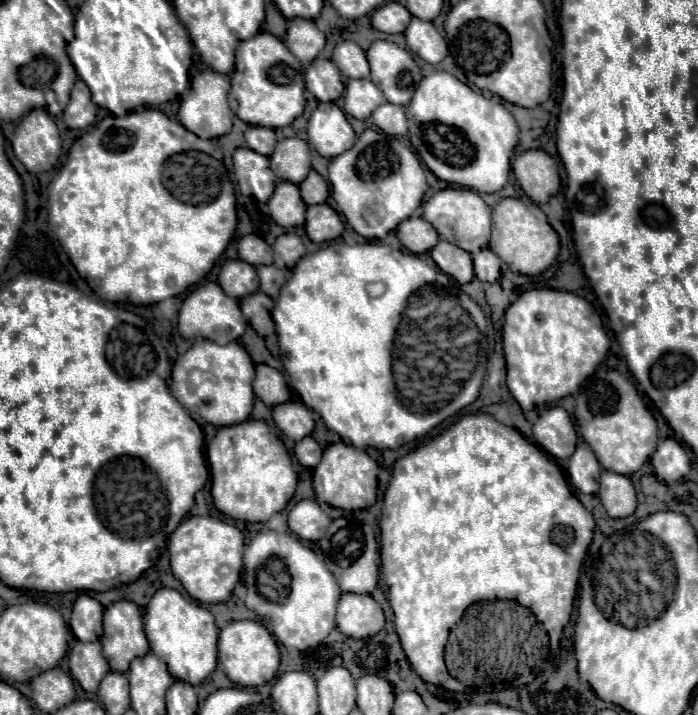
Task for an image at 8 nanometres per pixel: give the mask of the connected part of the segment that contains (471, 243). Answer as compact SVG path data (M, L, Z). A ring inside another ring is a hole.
M446 188L436 192L428 202L424 202L424 218L438 230L438 236L460 246L466 252L478 252L488 246L490 240L490 206L474 192L466 188Z

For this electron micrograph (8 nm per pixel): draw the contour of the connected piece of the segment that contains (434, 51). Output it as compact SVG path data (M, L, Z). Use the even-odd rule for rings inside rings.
M412 18L410 26L404 32L408 48L418 54L422 60L430 64L438 64L448 54L448 46L444 36L434 28L432 22L424 22L418 18Z

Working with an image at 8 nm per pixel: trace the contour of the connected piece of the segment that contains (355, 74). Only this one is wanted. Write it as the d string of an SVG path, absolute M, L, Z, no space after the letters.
M340 42L332 52L332 60L344 78L370 78L366 54L356 42Z

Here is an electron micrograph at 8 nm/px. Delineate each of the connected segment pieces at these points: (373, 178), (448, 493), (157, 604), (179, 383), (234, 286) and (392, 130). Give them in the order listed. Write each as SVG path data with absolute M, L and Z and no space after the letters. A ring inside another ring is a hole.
M368 128L350 150L332 158L327 180L331 196L334 196L348 224L360 236L376 240L386 238L402 220L410 218L420 208L422 196L428 188L418 156L396 138L372 128Z
M468 414L468 416L462 416L458 422L452 424L442 434L431 439L428 444L424 444L418 450L406 454L404 458L396 460L394 470L392 470L392 480L388 484L388 490L386 490L384 498L386 500L384 500L384 506L382 506L382 516L380 516L379 522L380 558L382 562L379 570L379 579L387 584L385 585L385 592L390 606L394 610L394 614L396 614L394 626L398 636L400 636L402 648L404 648L404 652L408 656L408 662L412 664L414 672L422 680L426 680L430 684L436 684L436 686L442 686L442 688L452 690L452 692L462 692L464 690L462 683L446 672L444 646L446 646L446 640L448 640L451 628L462 618L464 610L472 602L478 602L478 600L494 600L494 598L498 598L498 600L516 600L516 602L520 602L518 606L528 608L528 610L534 613L537 621L542 622L549 635L549 645L552 650L550 652L554 654L554 658L559 657L563 648L562 642L565 639L563 631L571 621L574 599L578 589L580 566L584 562L586 550L588 550L592 534L594 534L594 518L580 504L580 500L574 498L574 494L570 492L570 486L568 486L562 470L558 468L558 464L542 448L532 444L532 442L528 442L516 428L500 424L490 414ZM558 524L572 526L574 532L576 532L574 544L570 548L566 548L566 550L550 540L550 532Z
M160 588L152 596L144 614L144 632L148 636L150 650L158 658L166 660L174 678L196 686L214 672L218 660L218 628L214 624L214 616L198 602L184 598L178 590Z
M198 340L176 360L172 368L170 390L182 406L220 428L248 420L254 404L252 380L254 362L244 346L240 346L238 342L220 346L210 340Z
M228 260L218 276L218 284L228 296L244 298L254 292L258 292L258 276L256 268L252 264L246 264L244 260Z
M382 104L374 116L372 122L384 130L390 136L402 136L408 132L408 120L406 120L406 110L396 104Z

